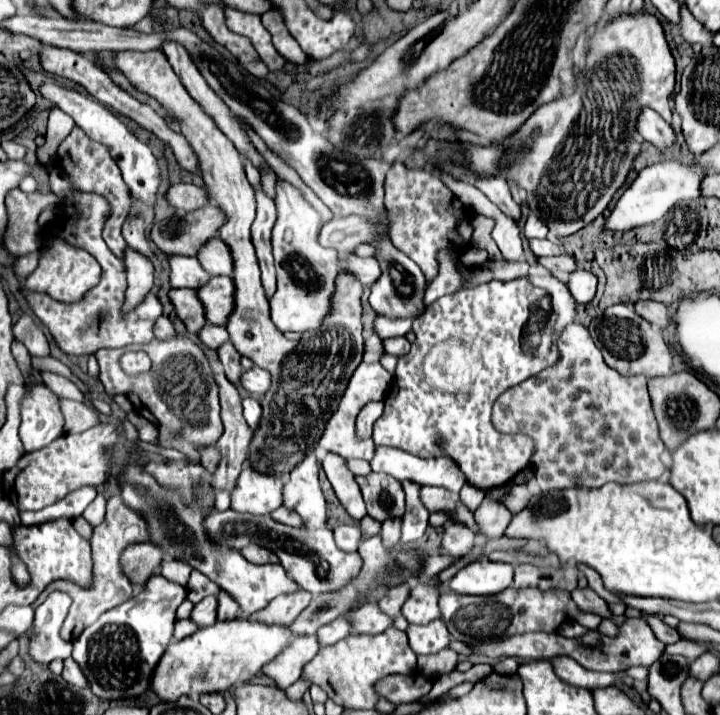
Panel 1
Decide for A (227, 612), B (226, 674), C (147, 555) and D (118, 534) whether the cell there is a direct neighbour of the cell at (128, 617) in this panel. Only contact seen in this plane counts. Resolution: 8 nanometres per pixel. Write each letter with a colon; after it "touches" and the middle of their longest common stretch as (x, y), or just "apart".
A: apart
B: touches (158, 663)
C: touches (146, 583)
D: touches (102, 615)

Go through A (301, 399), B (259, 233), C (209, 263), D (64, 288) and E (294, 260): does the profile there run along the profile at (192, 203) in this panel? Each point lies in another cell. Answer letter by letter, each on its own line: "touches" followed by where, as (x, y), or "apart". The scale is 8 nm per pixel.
A: touches (207, 193)
B: apart
C: apart
D: apart
E: apart

